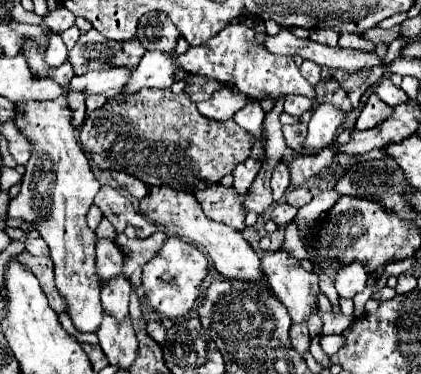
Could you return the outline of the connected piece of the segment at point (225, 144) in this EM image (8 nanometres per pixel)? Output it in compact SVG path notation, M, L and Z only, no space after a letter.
M141 89L137 95L125 99L123 95L109 99L101 109L93 111L85 123L81 125L79 135L85 153L91 163L99 169L121 171L141 179L147 185L167 185L179 191L193 191L203 183L203 189L219 183L221 177L229 175L239 163L251 157L251 149L255 137L241 129L233 119L229 121L213 121L199 115L197 105L189 103L189 97L181 93L173 93L171 89Z

